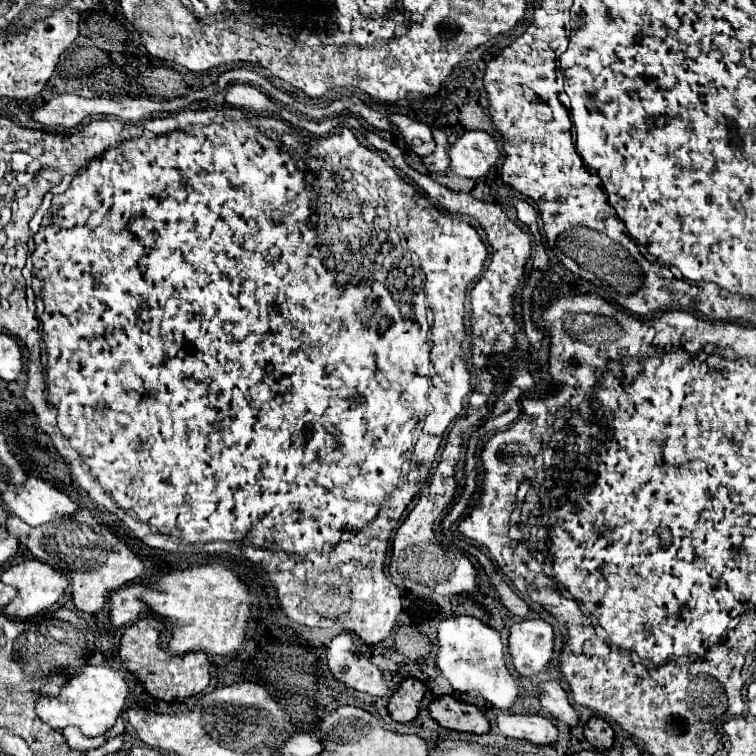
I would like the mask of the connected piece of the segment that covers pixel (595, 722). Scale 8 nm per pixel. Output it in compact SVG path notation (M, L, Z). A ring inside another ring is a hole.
M591 716L587 720L587 724L583 726L583 736L587 738L587 742L591 746L595 746L597 750L609 750L613 746L613 730L611 726L603 720L603 718L597 718L597 716Z

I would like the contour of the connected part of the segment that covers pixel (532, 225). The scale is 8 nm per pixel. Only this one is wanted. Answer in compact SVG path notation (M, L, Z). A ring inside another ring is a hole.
M519 200L519 202L515 204L515 208L517 208L517 218L519 218L531 232L539 232L539 230L537 230L537 212L535 212L535 208L533 208L531 204L527 204L525 200Z

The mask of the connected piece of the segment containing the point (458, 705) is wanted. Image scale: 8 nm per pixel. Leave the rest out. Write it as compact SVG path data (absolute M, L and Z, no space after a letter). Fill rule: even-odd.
M437 696L429 702L429 716L441 726L457 732L485 734L489 732L489 722L481 710L473 704L461 702L453 696Z

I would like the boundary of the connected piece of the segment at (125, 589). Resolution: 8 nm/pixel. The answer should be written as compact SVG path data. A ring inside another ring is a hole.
M121 586L113 592L109 592L109 604L111 604L111 610L109 610L109 622L111 626L115 628L121 628L121 626L127 626L131 622L135 622L141 614L147 612L147 608L139 602L139 596L141 596L141 588L137 586Z

